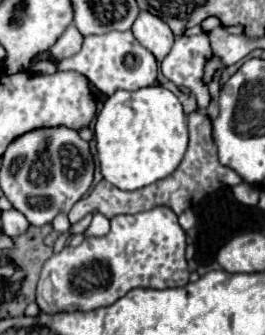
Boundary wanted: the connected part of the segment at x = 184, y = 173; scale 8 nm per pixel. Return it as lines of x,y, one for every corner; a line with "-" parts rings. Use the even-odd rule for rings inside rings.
202,111
192,113
188,117
188,131
190,131
188,151
186,151
182,163
178,165
178,169
172,175
168,175
166,179
162,179
162,181
158,181
154,185
138,189
138,191
120,191
118,187
110,185
108,181
100,181
86,197
82,197
72,207
72,211
68,213
70,215
70,223
80,221
86,213
96,213
98,211
104,217
112,219
112,217
124,215
124,213
148,211
148,209
158,207
158,205
170,207
176,215
180,215
188,207
194,207
196,203
200,203
206,195
210,195
210,193
214,193
214,191
218,191
222,187
234,187
234,185
242,183
238,173
230,171
228,167
222,167
222,163
218,163
216,147
214,147
214,141
212,141
212,123
210,123
206,113
202,113

